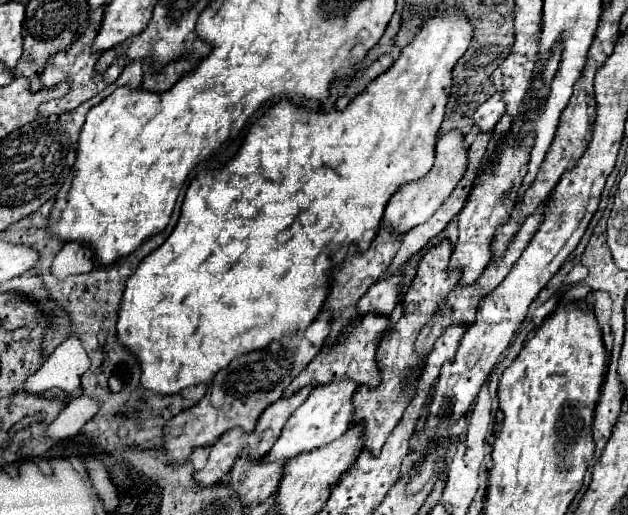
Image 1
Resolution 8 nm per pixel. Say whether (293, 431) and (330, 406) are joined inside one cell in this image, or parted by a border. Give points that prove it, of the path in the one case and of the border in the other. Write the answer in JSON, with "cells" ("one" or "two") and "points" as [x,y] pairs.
{"cells":"one","points":[[312,417]]}

